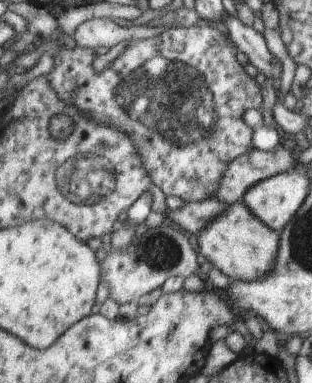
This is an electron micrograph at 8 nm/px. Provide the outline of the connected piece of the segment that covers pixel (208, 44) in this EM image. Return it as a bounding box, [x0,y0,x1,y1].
[45,24,262,202]

